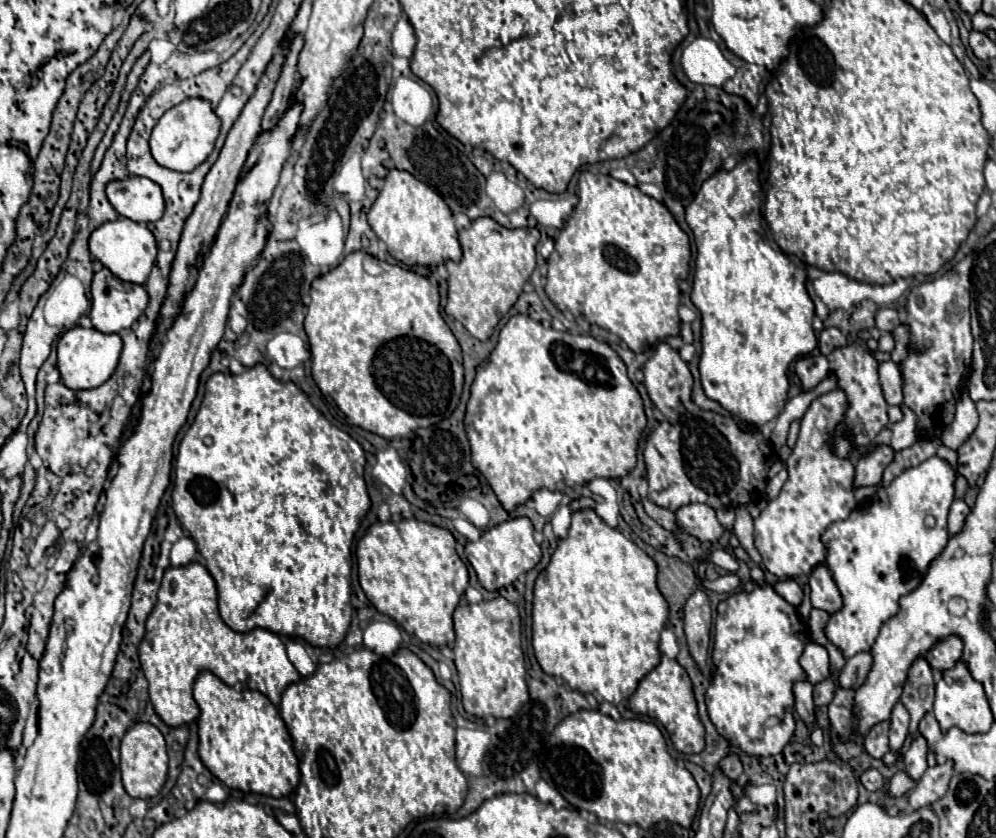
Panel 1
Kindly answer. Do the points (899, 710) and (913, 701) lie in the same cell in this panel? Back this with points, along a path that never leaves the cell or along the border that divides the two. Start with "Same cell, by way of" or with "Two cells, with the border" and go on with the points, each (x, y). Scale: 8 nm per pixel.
Two cells, with the border (890, 751), (892, 753), (899, 753), (903, 749), (910, 732), (909, 712), (906, 711), (905, 706), (900, 701)

